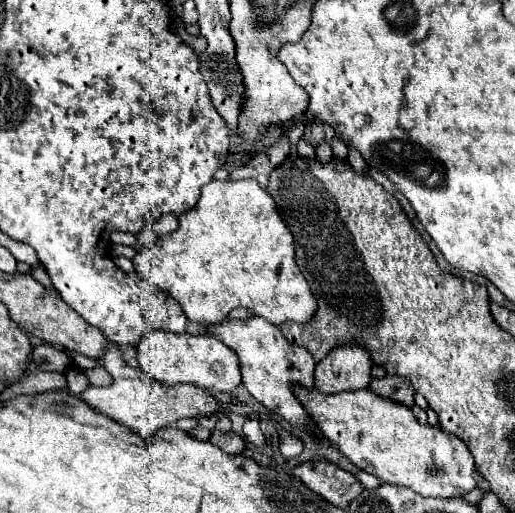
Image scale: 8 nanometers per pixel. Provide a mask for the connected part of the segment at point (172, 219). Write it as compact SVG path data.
M163 215L155 225L149 225L155 233L159 233L159 235L167 235L167 233L173 233L173 231L177 231L177 227L179 227L179 219L175 217L175 215Z

